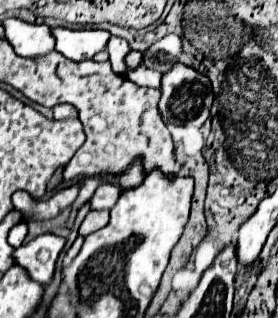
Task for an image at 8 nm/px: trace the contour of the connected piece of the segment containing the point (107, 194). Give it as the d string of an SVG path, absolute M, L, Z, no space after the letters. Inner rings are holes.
M101 184L95 190L93 198L89 200L91 202L91 210L103 210L103 208L109 210L117 202L117 198L119 198L119 186L115 186L115 184Z

